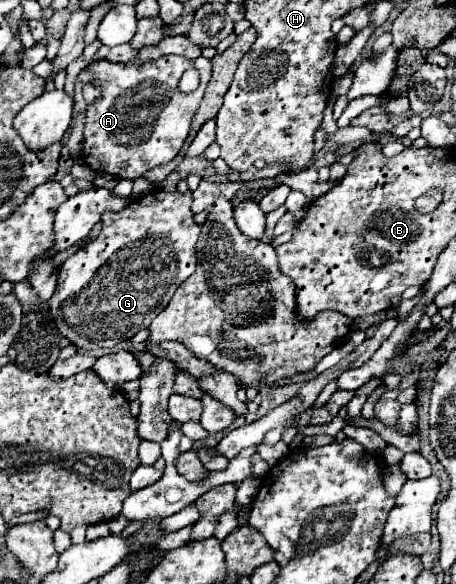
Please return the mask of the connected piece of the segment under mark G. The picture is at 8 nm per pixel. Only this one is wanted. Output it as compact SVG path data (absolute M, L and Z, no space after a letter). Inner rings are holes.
M152 191L126 205L122 211L106 211L102 215L102 233L68 257L58 273L58 285L50 299L50 313L62 337L68 337L70 343L82 351L112 349L134 337L140 329L150 327L152 319L166 307L178 285L196 269L196 239L200 235L200 225L194 221L190 205L192 191Z

